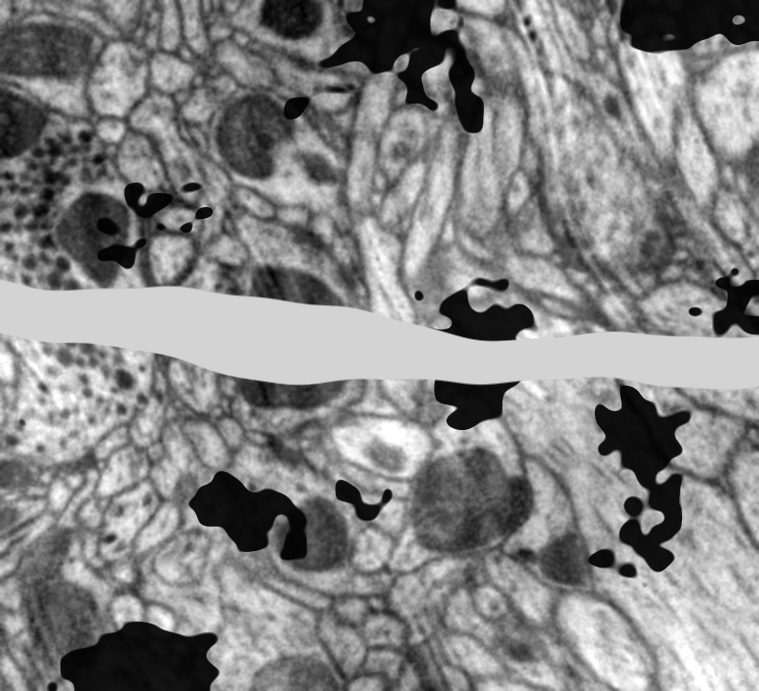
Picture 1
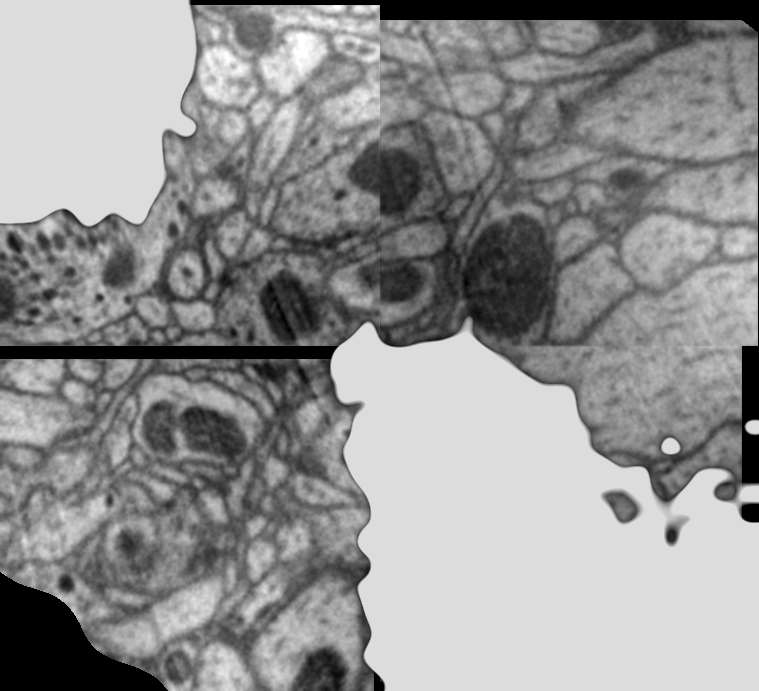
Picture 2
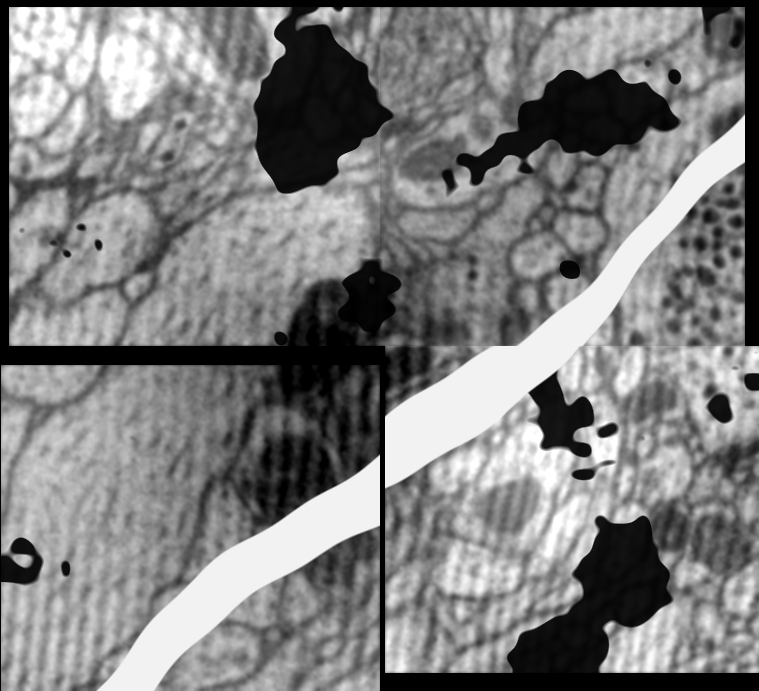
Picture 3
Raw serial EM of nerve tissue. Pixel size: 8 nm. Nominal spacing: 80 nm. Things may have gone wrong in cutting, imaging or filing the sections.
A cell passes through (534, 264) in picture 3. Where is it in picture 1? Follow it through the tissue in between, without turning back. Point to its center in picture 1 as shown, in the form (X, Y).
(226, 250)

